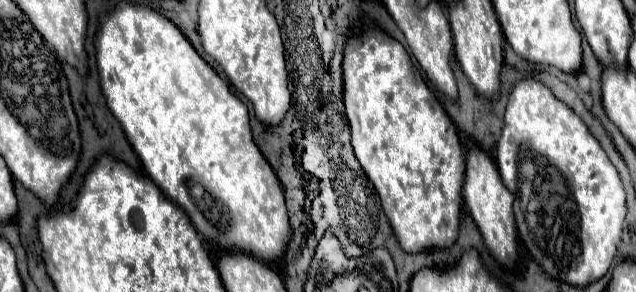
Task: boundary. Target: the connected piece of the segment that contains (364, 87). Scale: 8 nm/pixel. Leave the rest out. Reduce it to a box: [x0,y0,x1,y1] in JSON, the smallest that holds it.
[343,31,465,251]

